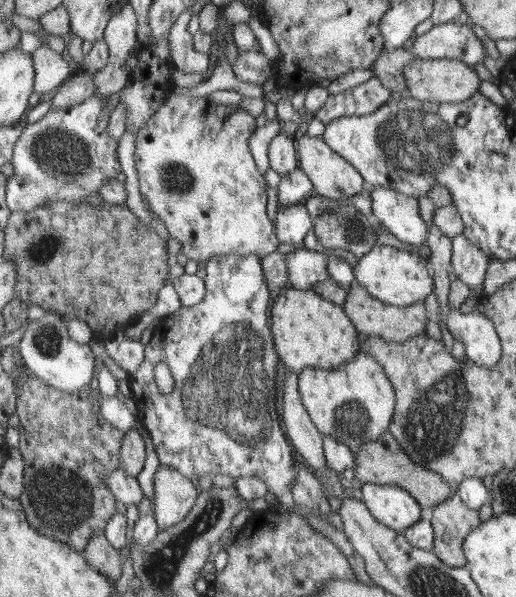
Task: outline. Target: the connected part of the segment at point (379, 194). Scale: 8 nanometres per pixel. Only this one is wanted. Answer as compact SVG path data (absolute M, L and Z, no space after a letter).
M375 187L371 192L374 220L380 222L402 243L427 245L430 229L420 215L420 199L396 189Z

